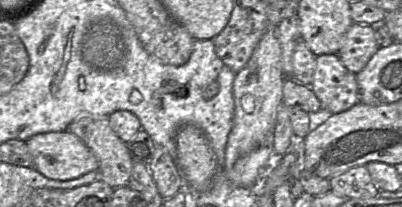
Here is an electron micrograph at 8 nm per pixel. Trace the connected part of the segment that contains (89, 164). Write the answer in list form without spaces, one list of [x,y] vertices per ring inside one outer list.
[[[68,130],[34,135],[26,140],[26,145],[33,157],[33,168],[49,179],[67,181],[98,171],[96,156],[78,136]]]

